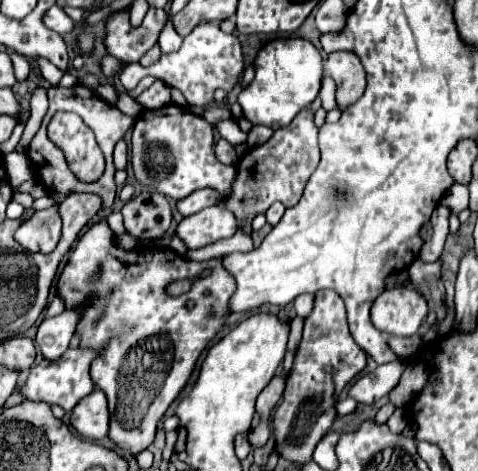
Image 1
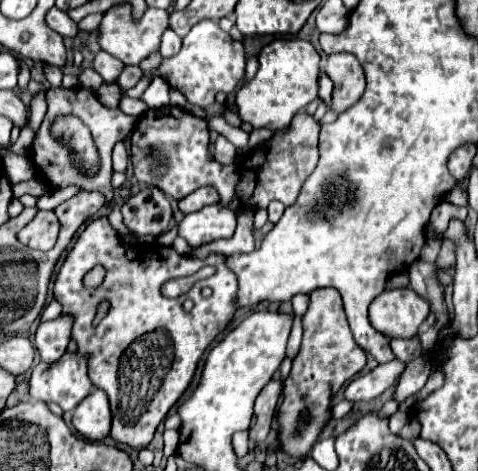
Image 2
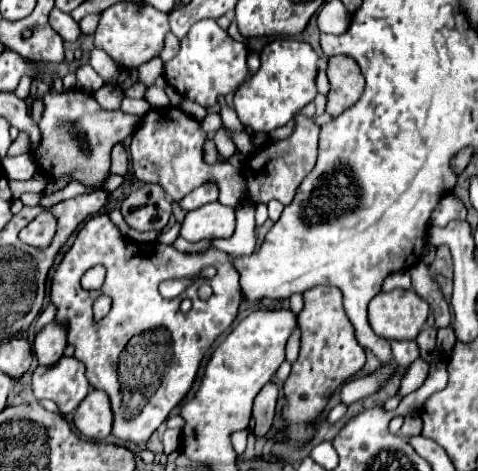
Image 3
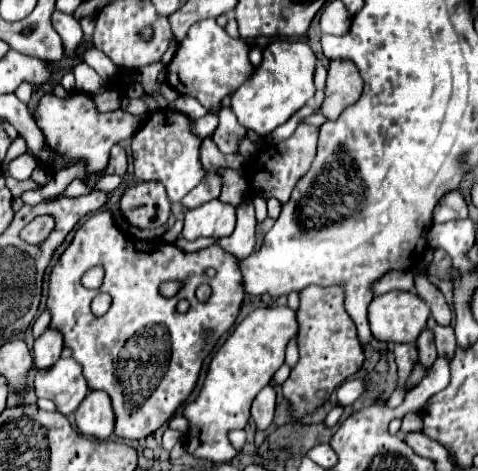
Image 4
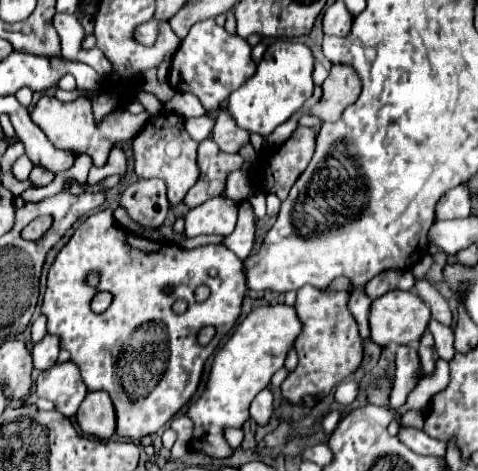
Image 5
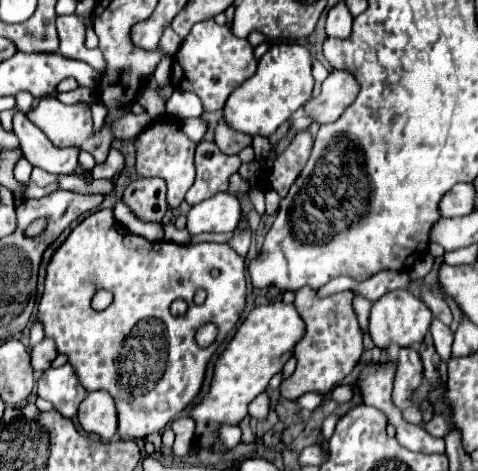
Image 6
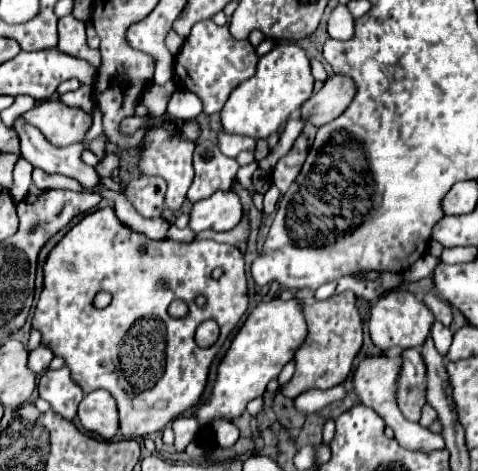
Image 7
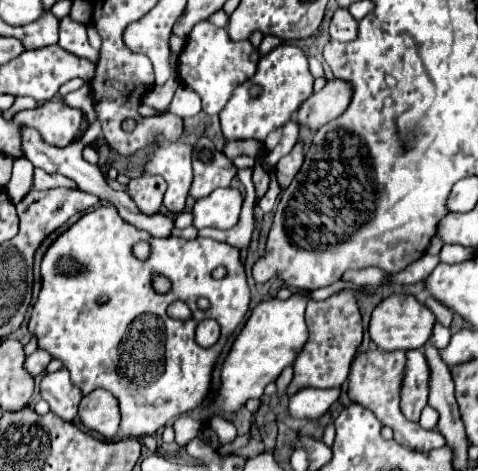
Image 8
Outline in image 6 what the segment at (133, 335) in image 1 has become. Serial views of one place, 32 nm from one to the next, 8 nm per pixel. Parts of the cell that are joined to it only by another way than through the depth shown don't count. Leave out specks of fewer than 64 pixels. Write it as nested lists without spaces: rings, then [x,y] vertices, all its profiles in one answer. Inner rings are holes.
[[[110,208],[98,210],[82,220],[66,242],[54,252],[46,270],[46,288],[38,304],[38,318],[44,322],[46,338],[56,340],[58,352],[68,356],[86,392],[106,390],[116,402],[118,410],[118,434],[128,440],[142,440],[144,436],[162,430],[170,420],[174,420],[202,388],[206,364],[226,338],[226,334],[238,324],[240,314],[246,304],[246,264],[228,244],[202,242],[194,246],[184,246],[176,242],[148,242],[142,236],[130,234],[114,218]],[[218,268],[220,276],[212,278],[210,270]],[[198,288],[208,288],[208,298],[204,304],[194,304],[194,294]],[[98,290],[108,290],[114,294],[112,304],[104,312],[90,308],[90,300]],[[182,298],[188,302],[190,310],[184,316],[172,316],[170,304]],[[144,322],[144,338],[140,336],[138,348],[126,352],[124,340],[130,338],[132,330]],[[202,324],[216,324],[216,342],[206,350],[194,340],[196,330]]]

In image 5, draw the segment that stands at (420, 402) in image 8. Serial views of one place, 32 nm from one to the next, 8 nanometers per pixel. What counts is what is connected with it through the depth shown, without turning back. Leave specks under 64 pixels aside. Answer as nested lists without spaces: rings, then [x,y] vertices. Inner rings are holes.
[[[414,344],[398,346],[396,350],[396,382],[390,392],[390,408],[398,408],[406,402],[406,396],[418,384],[420,358]],[[406,412],[402,416],[402,424],[404,424],[404,428],[422,428],[424,416],[422,416],[422,412]]]

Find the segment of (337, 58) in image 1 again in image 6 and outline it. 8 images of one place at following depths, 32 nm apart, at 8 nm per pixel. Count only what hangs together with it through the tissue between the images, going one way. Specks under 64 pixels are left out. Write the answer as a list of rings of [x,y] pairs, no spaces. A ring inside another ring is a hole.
[[[332,68],[332,72],[322,84],[320,96],[310,100],[304,106],[304,112],[306,116],[314,118],[320,124],[334,122],[356,100],[358,92],[360,92],[360,84],[356,84],[352,72]]]

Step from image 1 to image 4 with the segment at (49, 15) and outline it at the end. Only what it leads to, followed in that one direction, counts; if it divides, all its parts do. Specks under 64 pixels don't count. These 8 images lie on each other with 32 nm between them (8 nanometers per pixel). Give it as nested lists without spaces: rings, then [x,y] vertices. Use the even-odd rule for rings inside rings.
[[[54,10],[54,14],[52,14],[52,26],[60,34],[60,38],[64,42],[66,54],[76,56],[76,48],[78,48],[78,44],[82,40],[80,22],[72,14],[64,14],[60,10]]]

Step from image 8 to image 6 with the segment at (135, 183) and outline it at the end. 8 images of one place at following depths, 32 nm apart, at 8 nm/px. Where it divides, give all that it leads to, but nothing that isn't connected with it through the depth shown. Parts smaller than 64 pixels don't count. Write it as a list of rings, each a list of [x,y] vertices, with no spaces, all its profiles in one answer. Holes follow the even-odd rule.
[[[138,178],[130,182],[122,200],[130,212],[144,222],[162,222],[168,210],[166,184],[162,178]]]

